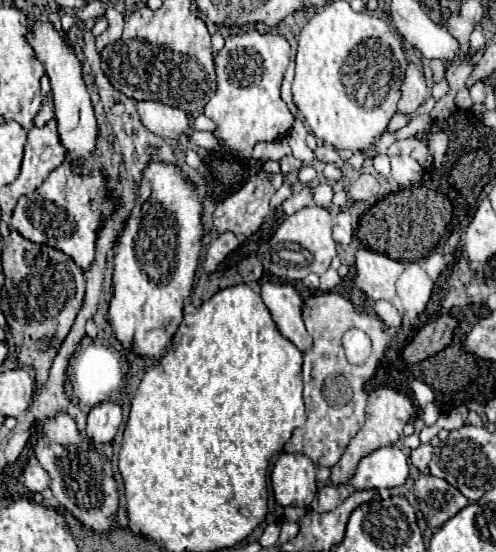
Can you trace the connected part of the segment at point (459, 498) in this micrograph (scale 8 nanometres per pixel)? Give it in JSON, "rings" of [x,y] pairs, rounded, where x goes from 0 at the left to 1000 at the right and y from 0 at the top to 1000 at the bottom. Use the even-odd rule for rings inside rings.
{"rings":[[[849,859],[837,870],[837,899],[865,957],[893,953],[905,938],[913,938],[929,920],[946,913],[917,880],[873,866],[869,859]]]}

